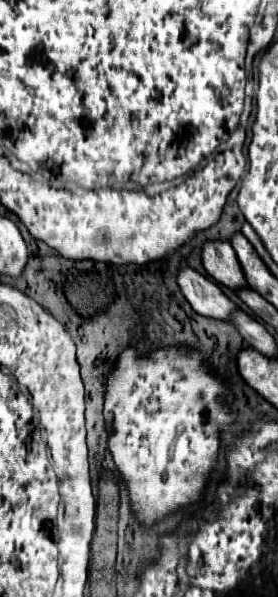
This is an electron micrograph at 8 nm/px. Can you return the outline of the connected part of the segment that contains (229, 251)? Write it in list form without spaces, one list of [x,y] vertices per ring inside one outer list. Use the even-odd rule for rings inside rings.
[[[210,241],[202,249],[202,261],[204,269],[212,279],[226,285],[232,291],[246,289],[248,283],[244,279],[244,271],[240,271],[240,261],[236,259],[236,251],[230,243],[222,241]]]

